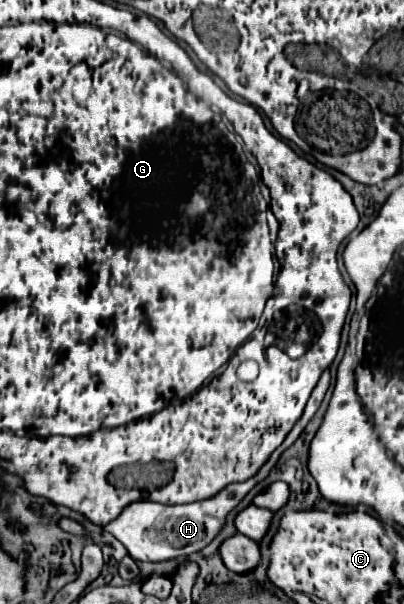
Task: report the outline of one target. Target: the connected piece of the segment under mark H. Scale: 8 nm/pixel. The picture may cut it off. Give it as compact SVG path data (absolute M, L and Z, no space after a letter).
M325 370L321 380L317 382L317 386L315 386L315 390L313 390L313 394L311 394L311 398L309 398L309 402L305 406L305 414L299 418L297 426L289 432L289 438L285 438L281 448L277 448L275 454L271 454L269 462L265 462L265 466L261 466L261 470L253 478L249 478L247 482L227 486L225 490L221 490L221 494L217 494L213 498L207 498L207 500L201 500L201 502L193 502L193 504L169 506L169 504L153 502L153 500L133 502L121 512L119 518L105 524L105 530L109 530L119 542L123 542L129 556L133 560L137 560L137 562L163 562L163 560L173 560L173 558L181 558L181 556L187 558L187 556L191 556L195 552L201 552L205 548L205 544L211 544L213 538L221 532L221 528L225 526L227 514L241 504L241 500L247 496L247 492L253 486L257 486L261 480L265 480L269 476L271 468L277 464L281 454L299 438L299 434L305 430L307 422L313 418L319 404L323 402L327 388L329 388L329 370Z

